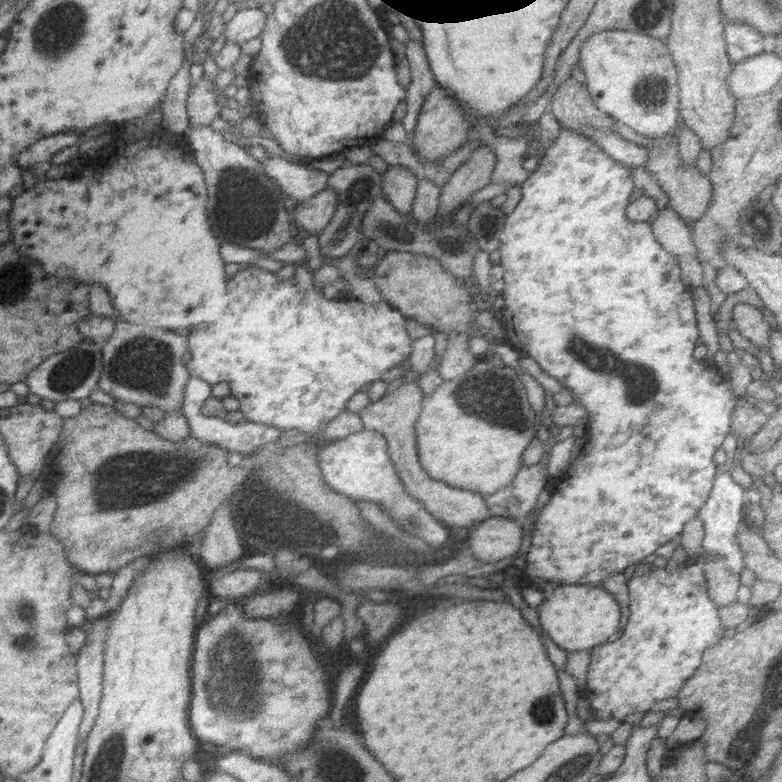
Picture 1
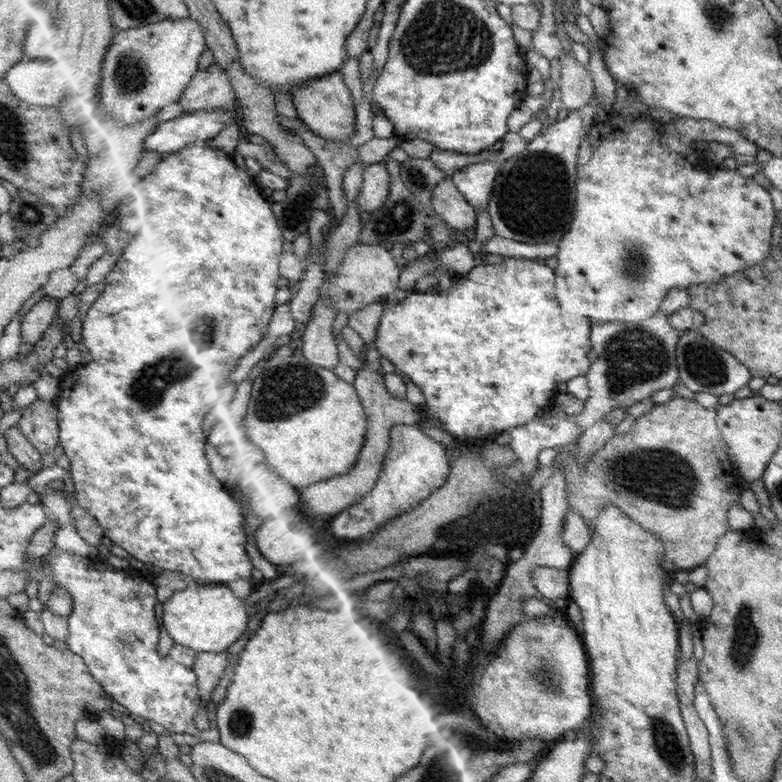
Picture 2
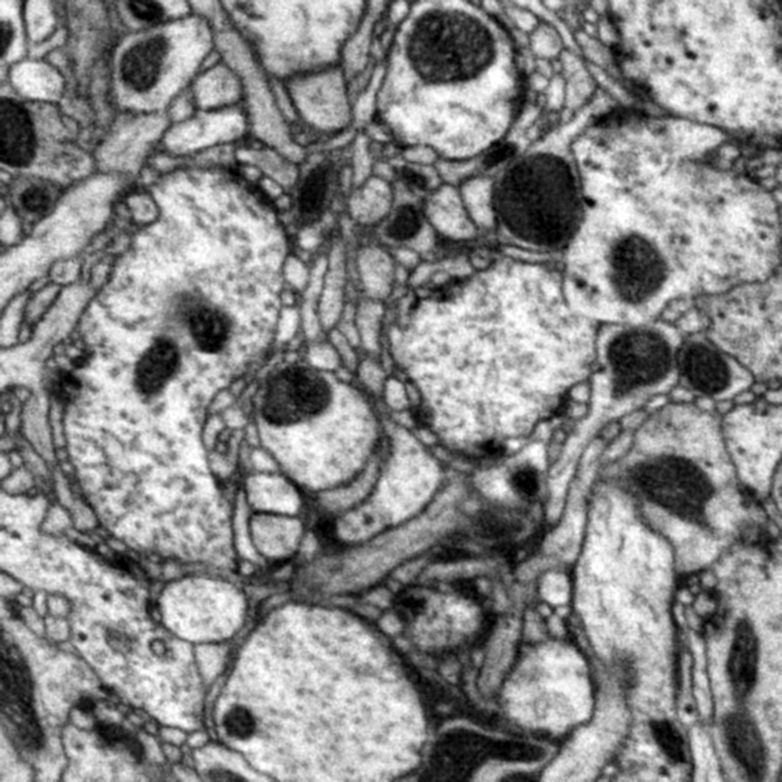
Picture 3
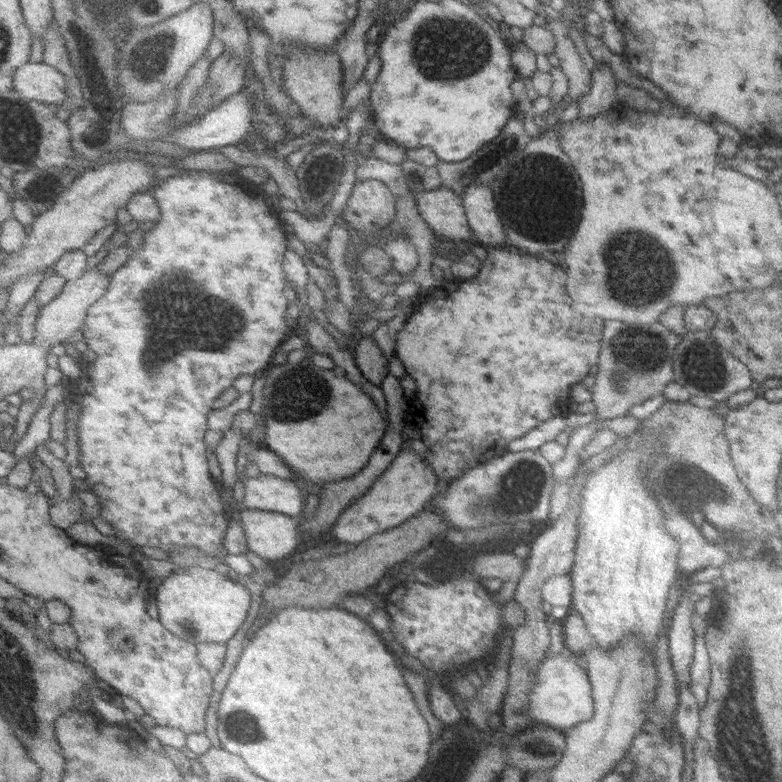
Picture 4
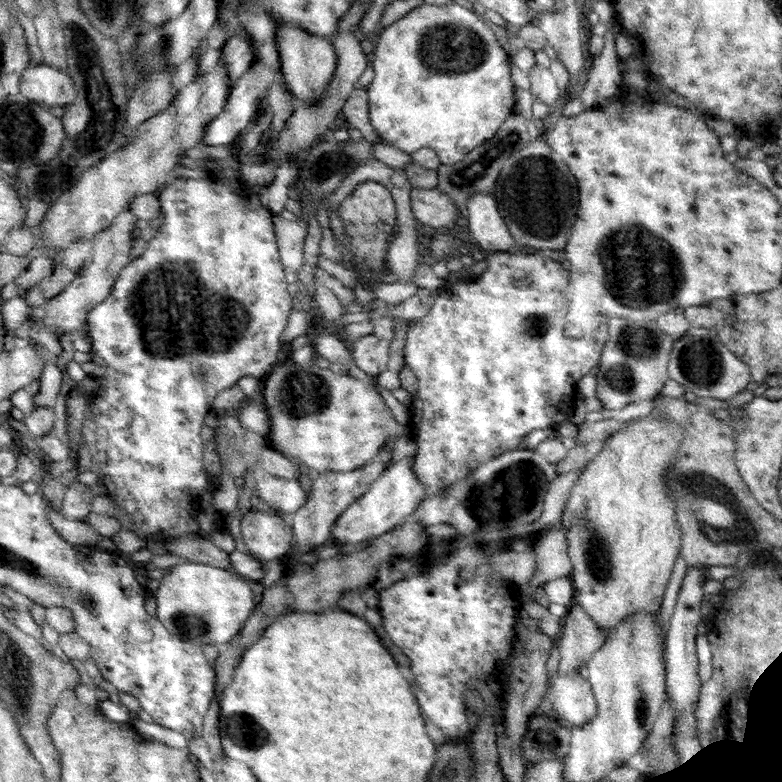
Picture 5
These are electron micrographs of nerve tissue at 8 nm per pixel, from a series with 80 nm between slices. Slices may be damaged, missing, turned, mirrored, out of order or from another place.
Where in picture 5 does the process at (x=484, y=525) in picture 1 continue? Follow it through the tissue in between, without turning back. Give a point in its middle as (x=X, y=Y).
(x=267, y=536)

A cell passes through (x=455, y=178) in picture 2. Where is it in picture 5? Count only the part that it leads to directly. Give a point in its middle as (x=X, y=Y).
(x=485, y=223)

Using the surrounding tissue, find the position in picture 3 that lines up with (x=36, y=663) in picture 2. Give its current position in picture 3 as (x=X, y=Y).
(x=33, y=657)

